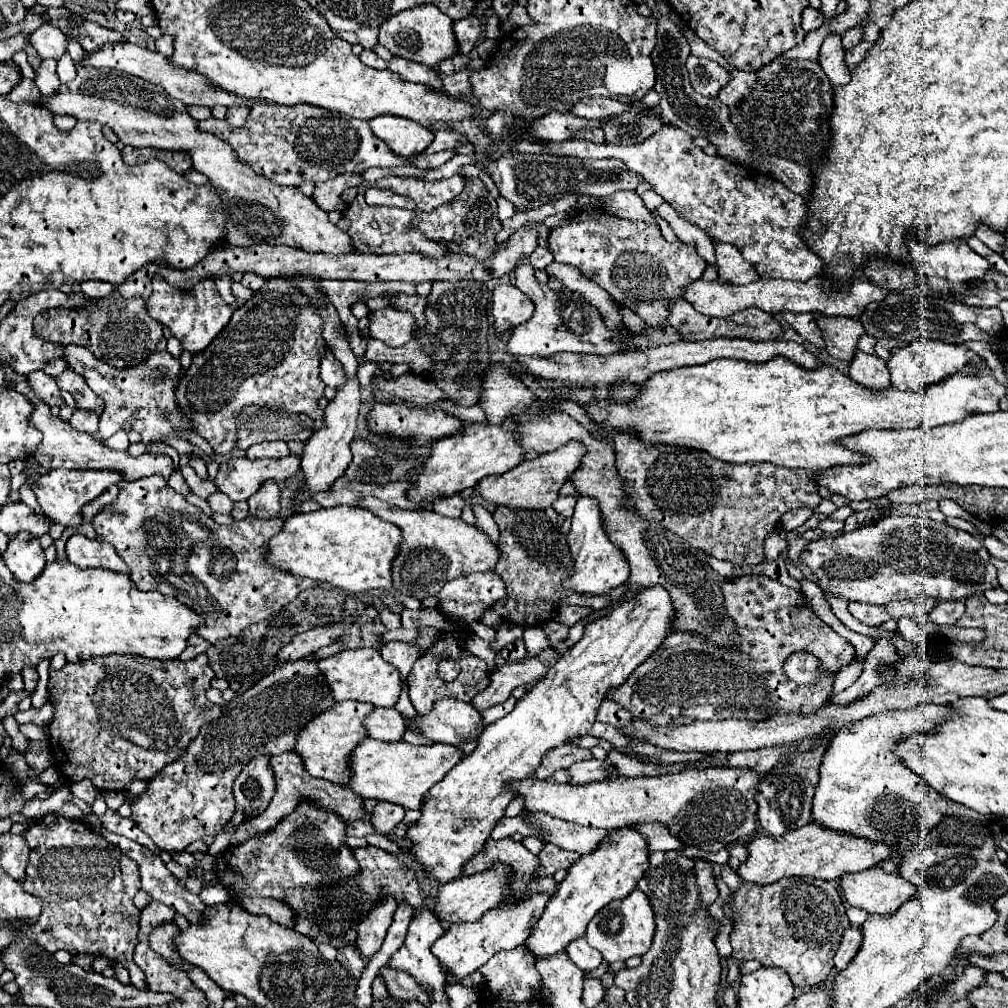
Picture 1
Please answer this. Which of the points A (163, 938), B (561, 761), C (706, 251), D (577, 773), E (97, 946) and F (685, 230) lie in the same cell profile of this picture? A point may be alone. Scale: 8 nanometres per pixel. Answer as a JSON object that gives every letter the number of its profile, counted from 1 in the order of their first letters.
{"A":1,"B":2,"C":3,"D":4,"E":5,"F":3}

